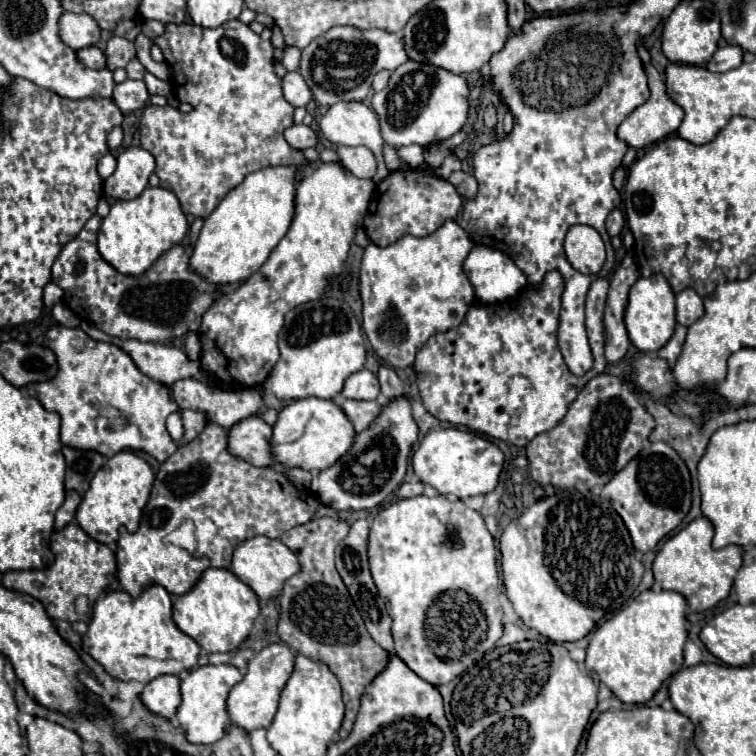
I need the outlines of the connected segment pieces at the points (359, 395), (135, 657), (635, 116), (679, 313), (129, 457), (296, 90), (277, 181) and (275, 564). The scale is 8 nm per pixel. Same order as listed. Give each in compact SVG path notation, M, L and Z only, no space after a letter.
M366 368L360 372L354 372L346 380L342 396L352 400L376 400L380 396L380 384L376 380L376 374L372 374Z
M148 586L138 598L116 590L94 604L94 616L84 634L82 648L118 680L148 684L162 674L180 674L198 662L200 646L172 620L172 598L164 586Z
M644 64L644 72L646 72L646 76L648 76L648 86L650 86L650 92L652 92L652 94L650 94L648 102L644 102L642 106L638 106L638 108L618 126L618 136L620 136L620 140L624 140L630 148L636 148L636 150L646 148L646 146L650 146L650 144L654 144L654 142L660 142L660 140L666 138L668 134L676 132L678 126L680 126L680 122L682 122L682 118L684 118L684 110L682 110L678 104L674 104L674 102L668 98L668 94L666 94L664 76L662 76L652 64Z
M686 288L684 292L676 294L676 322L678 324L692 326L702 316L704 316L702 298L692 288Z
M128 450L114 454L104 464L104 468L100 468L100 472L96 472L96 476L92 478L90 488L82 504L78 506L76 522L88 536L92 536L96 542L102 544L116 542L120 526L126 526L128 532L136 532L142 518L142 510L152 490L152 482L154 482L154 472L146 460L142 460L140 456Z
M288 72L284 76L284 98L292 106L302 106L302 108L312 100L312 92L304 82L304 78L300 76L300 72Z
M292 166L262 168L248 174L240 186L228 192L218 208L204 220L190 256L190 270L216 286L250 278L268 260L292 222L298 184L294 174L296 170Z
M256 536L246 542L242 542L234 550L232 558L232 570L234 574L248 584L260 598L272 600L282 592L282 586L288 578L292 578L296 572L300 572L300 562L294 552L290 552L280 540L270 540L266 536Z

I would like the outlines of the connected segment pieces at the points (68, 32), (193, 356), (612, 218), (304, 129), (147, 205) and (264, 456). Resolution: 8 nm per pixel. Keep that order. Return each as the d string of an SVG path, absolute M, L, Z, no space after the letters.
M64 12L60 16L60 40L70 46L72 50L80 50L86 46L92 46L100 40L100 28L88 14L74 14Z
M190 332L186 336L186 354L190 360L198 360L200 358L200 338L196 332Z
M620 209L613 210L606 221L606 229L610 237L615 237L621 234L626 220Z
M294 124L290 126L286 132L286 142L298 150L304 150L304 148L316 148L318 146L318 136L316 132L310 128L310 126L304 126L304 124Z
M146 188L134 200L116 200L110 214L102 220L98 232L98 250L102 258L118 272L128 276L144 274L166 250L180 244L188 234L188 220L174 192L164 188Z
M260 416L246 418L230 428L228 448L234 456L254 464L254 466L272 466L276 460L272 456L272 426L266 424Z

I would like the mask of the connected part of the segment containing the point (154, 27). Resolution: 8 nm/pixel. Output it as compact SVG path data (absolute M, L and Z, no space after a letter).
M144 20L142 32L144 32L150 40L154 40L156 36L162 36L162 34L164 34L164 24L162 24L162 22L156 22L156 20Z

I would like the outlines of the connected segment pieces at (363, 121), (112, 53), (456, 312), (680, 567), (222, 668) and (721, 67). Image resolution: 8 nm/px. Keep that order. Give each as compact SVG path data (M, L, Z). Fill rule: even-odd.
M338 102L320 120L320 132L334 144L342 146L366 146L374 152L378 160L380 174L374 182L382 182L390 170L384 164L384 138L380 134L380 122L376 112L372 112L362 102Z
M112 36L108 40L104 56L106 56L106 68L108 70L114 72L116 68L126 68L126 64L136 56L134 42L120 38L120 36Z
M446 220L444 226L430 236L402 236L386 248L372 242L364 248L358 278L362 328L372 350L386 364L394 368L412 368L416 352L432 334L448 332L464 322L470 304L476 300L474 288L462 270L472 246L472 240L460 224ZM410 282L416 282L418 288L412 290Z
M700 516L692 520L686 528L682 528L678 534L674 534L668 542L664 542L652 566L656 582L662 584L664 590L680 592L686 598L692 612L704 612L716 606L720 600L724 600L730 594L738 568L742 566L744 550L736 544L714 550L712 536L714 536L712 522Z
M230 664L200 666L192 670L186 680L182 680L182 704L176 712L176 718L192 744L212 744L224 736L224 730L230 724L226 698L228 698L230 688L238 684L240 680L242 680L240 670Z
M728 44L724 48L718 48L712 60L706 64L710 72L728 72L732 68L738 68L742 64L742 48L736 44Z

